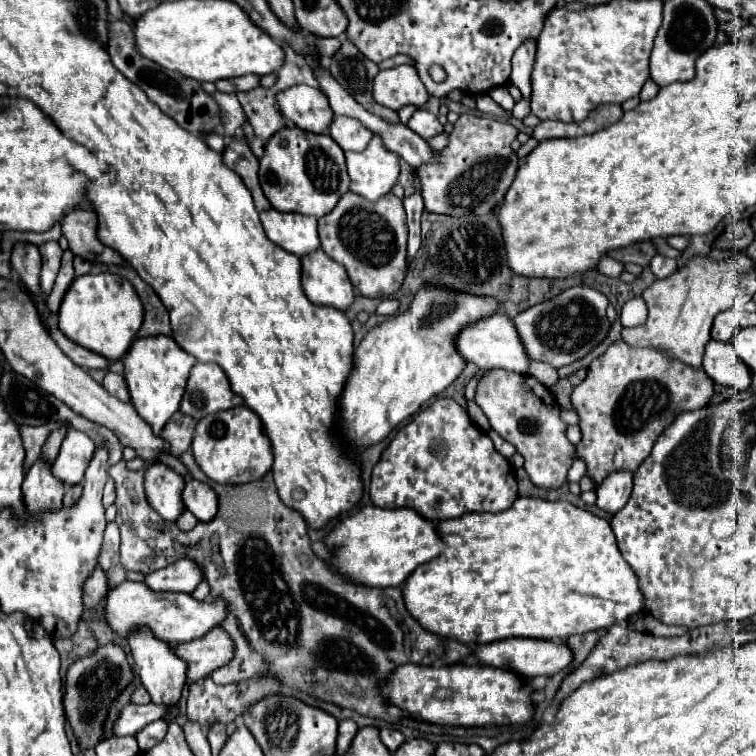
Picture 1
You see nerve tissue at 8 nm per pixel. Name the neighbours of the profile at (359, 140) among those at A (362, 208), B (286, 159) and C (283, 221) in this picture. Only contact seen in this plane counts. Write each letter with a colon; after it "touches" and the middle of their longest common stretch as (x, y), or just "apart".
A: apart
B: touches (335, 141)
C: apart

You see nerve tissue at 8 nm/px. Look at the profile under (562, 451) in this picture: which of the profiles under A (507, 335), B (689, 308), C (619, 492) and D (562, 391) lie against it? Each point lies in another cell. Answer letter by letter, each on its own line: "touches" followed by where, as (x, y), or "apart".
A: touches (507, 370)
B: apart
C: apart
D: touches (554, 398)

